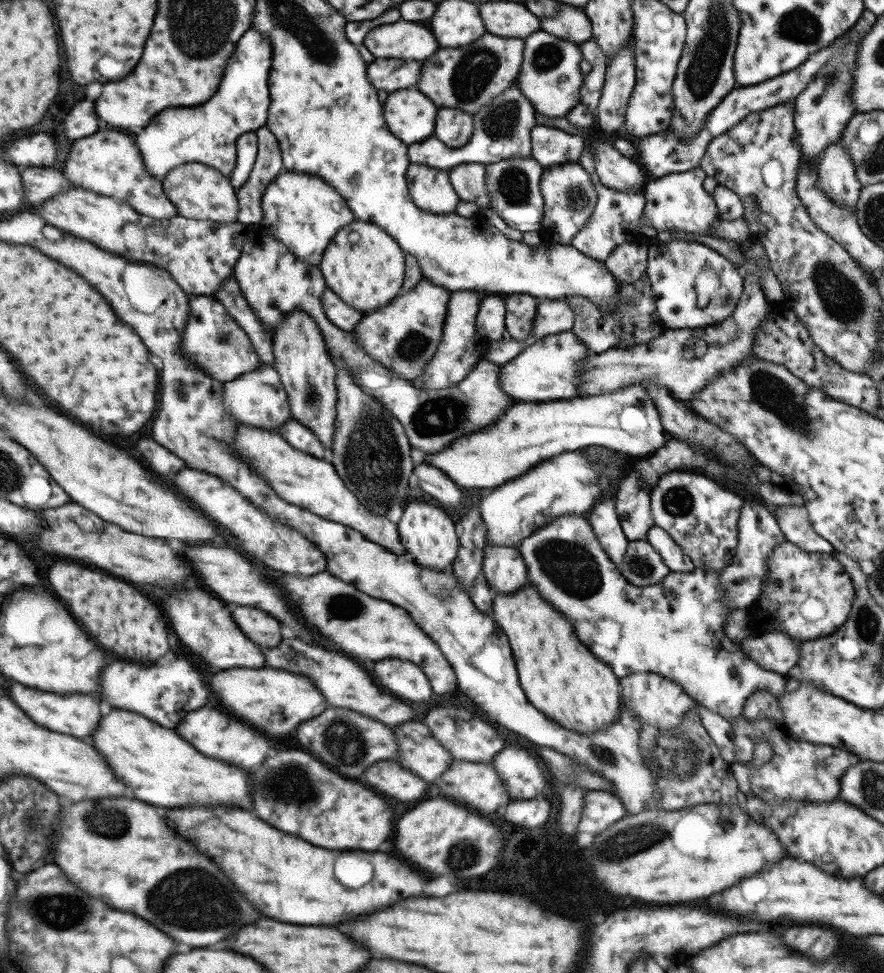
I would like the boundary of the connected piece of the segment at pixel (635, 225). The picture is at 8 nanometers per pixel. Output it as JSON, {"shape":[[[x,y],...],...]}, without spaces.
{"shape":[[[585,142],[585,146],[580,154],[578,164],[583,167],[583,170],[586,170],[590,176],[590,181],[593,183],[596,192],[596,203],[587,222],[581,227],[581,230],[578,230],[578,232],[574,234],[574,237],[570,240],[570,244],[581,254],[596,261],[604,261],[615,246],[622,242],[635,242],[635,236],[641,233],[638,220],[640,220],[640,216],[642,216],[644,196],[641,188],[639,188],[637,192],[633,189],[613,190],[612,188],[603,186],[593,166],[589,142]]]}

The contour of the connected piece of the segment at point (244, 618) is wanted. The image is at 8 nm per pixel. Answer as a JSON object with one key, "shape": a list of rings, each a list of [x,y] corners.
{"shape":[[[239,606],[231,612],[233,622],[239,626],[239,630],[257,646],[267,646],[273,648],[279,644],[279,622],[261,610],[249,608],[249,606]]]}

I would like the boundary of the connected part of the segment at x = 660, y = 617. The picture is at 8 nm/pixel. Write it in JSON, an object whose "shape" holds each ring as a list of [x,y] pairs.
{"shape":[[[564,514],[560,517],[554,518],[554,521],[547,523],[540,529],[534,530],[529,536],[522,538],[517,549],[526,568],[527,582],[529,582],[531,586],[534,586],[534,589],[545,602],[551,604],[557,612],[561,612],[561,614],[571,622],[571,626],[573,626],[575,634],[579,636],[579,640],[591,650],[591,654],[593,654],[597,660],[601,660],[603,664],[607,664],[607,666],[613,670],[613,674],[615,674],[617,678],[638,672],[658,674],[659,676],[668,678],[675,684],[678,684],[689,698],[692,698],[707,710],[720,714],[721,718],[728,721],[736,718],[739,714],[742,714],[743,705],[750,694],[753,694],[758,690],[766,690],[766,692],[772,694],[773,697],[777,697],[780,694],[783,694],[788,688],[788,677],[777,673],[773,674],[773,672],[757,666],[757,664],[748,658],[746,654],[743,654],[740,651],[739,644],[733,643],[730,638],[725,637],[723,621],[726,617],[726,608],[724,608],[724,604],[722,604],[722,588],[718,585],[718,574],[720,573],[720,569],[703,573],[694,567],[691,572],[670,572],[667,576],[664,576],[664,579],[661,580],[661,582],[651,586],[633,586],[620,575],[619,569],[612,564],[608,559],[608,556],[602,551],[595,533],[589,526],[586,516],[576,514]]]}

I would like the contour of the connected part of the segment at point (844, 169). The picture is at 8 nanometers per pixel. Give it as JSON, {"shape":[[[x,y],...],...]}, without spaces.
{"shape":[[[838,138],[825,147],[815,164],[821,192],[835,204],[854,212],[861,186],[855,178],[851,156],[842,147],[842,140]]]}

